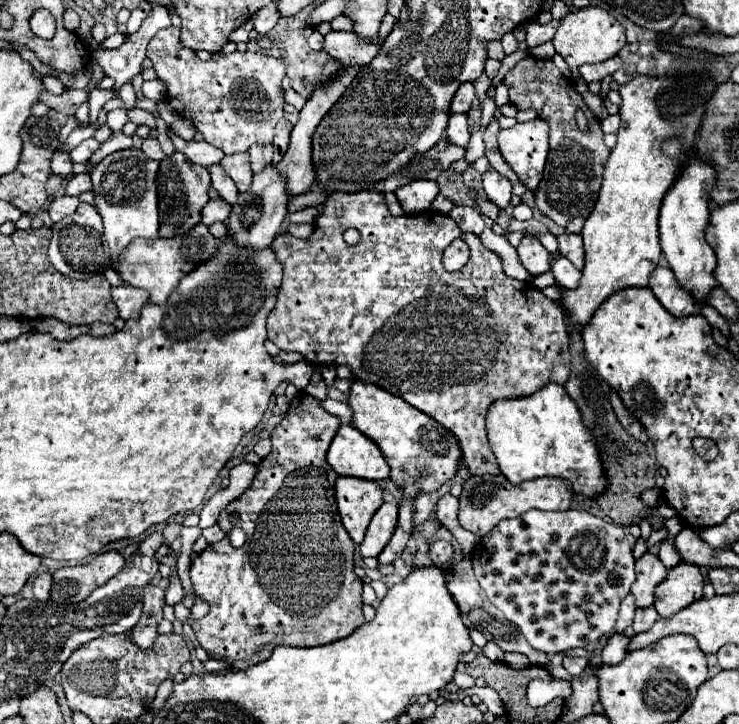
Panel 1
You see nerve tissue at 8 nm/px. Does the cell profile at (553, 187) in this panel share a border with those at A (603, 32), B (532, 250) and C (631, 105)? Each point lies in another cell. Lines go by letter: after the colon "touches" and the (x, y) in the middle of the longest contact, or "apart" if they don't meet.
A: touches (584, 100)
B: apart
C: touches (598, 192)

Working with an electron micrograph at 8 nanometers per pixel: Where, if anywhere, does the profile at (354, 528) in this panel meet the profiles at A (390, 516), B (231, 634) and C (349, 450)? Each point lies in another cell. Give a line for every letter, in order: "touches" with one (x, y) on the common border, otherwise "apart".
A: touches (369, 522)
B: touches (340, 515)
C: touches (358, 478)

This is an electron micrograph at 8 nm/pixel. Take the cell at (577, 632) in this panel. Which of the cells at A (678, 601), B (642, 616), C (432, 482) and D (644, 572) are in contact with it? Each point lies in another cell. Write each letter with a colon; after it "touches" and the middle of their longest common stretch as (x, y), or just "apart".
A: apart
B: apart
C: apart
D: touches (635, 576)

